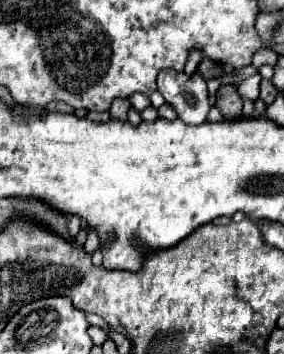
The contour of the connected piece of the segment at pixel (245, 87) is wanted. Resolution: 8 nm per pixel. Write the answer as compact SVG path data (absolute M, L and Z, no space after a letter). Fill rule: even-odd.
M254 73L252 77L248 77L246 81L242 81L242 83L238 85L238 93L240 93L242 97L248 97L248 99L256 101L256 99L258 99L258 87L260 87L260 81L262 81L262 77L260 77L258 73Z

